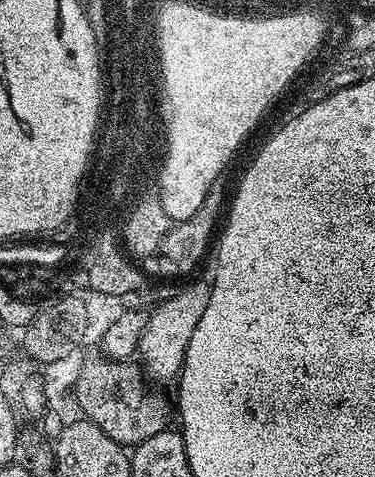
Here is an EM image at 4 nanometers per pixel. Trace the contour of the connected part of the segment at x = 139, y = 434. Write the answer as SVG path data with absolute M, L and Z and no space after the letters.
M105 356L97 357L83 364L74 382L74 394L78 397L79 408L86 413L83 414L85 421L96 424L124 448L139 446L148 436L156 436L156 432L167 429L170 414L172 418L171 403L169 406L164 395L149 390L142 383L143 371L129 361L113 362Z

